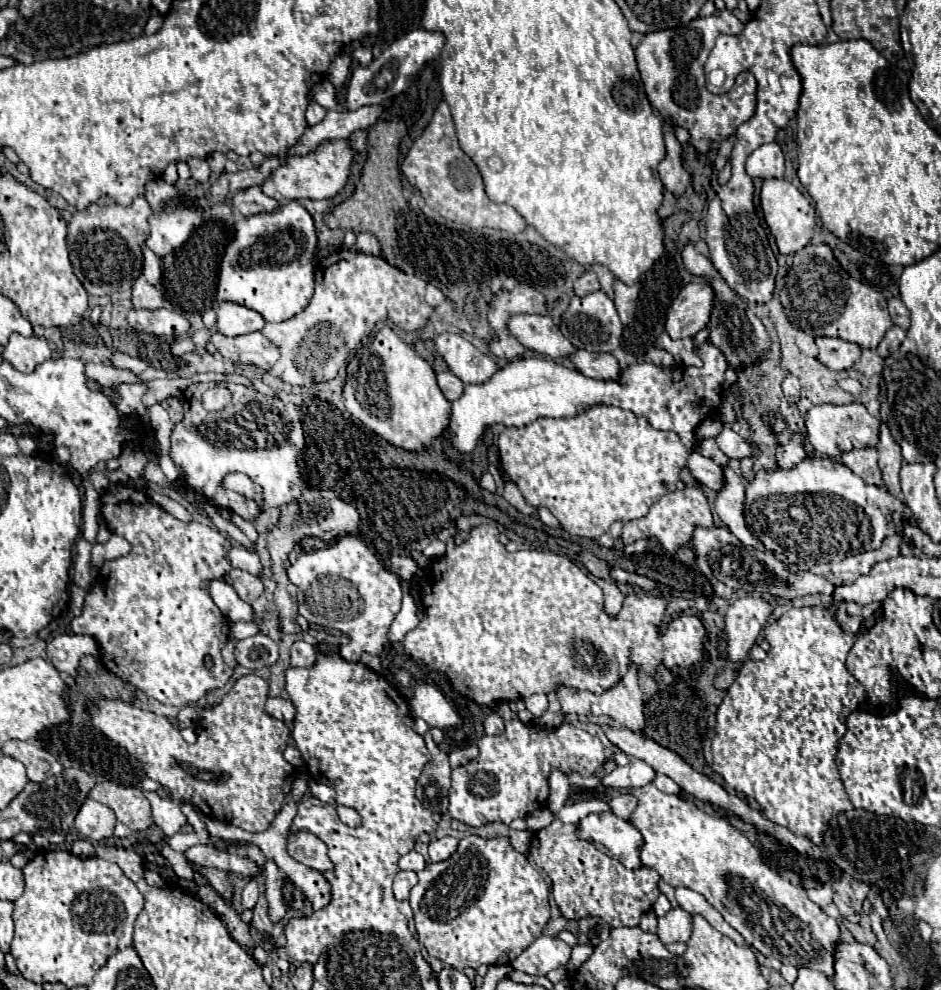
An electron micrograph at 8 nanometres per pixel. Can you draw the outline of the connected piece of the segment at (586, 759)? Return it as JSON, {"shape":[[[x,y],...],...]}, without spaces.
{"shape":[[[512,720],[506,722],[502,736],[480,738],[478,748],[480,756],[476,760],[452,770],[452,786],[448,790],[450,804],[446,814],[468,826],[484,826],[488,822],[510,824],[514,818],[526,818],[530,812],[544,808],[550,770],[560,768],[564,774],[576,770],[582,776],[592,776],[612,756],[612,750],[598,736],[568,722],[552,732],[544,732]]]}

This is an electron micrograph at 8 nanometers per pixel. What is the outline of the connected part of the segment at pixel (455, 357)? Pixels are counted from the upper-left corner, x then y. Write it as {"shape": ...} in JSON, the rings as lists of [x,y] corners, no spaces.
{"shape":[[[440,334],[436,338],[436,350],[464,384],[488,382],[500,370],[492,356],[482,354],[458,334]]]}

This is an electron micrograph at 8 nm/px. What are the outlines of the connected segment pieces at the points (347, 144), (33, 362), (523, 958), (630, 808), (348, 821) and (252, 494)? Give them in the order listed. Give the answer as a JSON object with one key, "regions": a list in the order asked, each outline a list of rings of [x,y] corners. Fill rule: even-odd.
{"regions":[[[[332,140],[332,142],[320,144],[314,152],[306,156],[298,156],[298,154],[288,156],[286,162],[278,166],[262,182],[262,192],[280,202],[290,202],[290,200],[300,200],[300,198],[310,198],[310,200],[334,198],[348,182],[354,154],[356,150],[352,148],[350,140]]],[[[12,334],[10,342],[2,352],[2,358],[10,362],[18,372],[24,372],[24,374],[30,374],[38,364],[50,360],[50,356],[52,356],[52,350],[46,338],[38,338],[38,336],[24,338],[20,334]]],[[[540,936],[512,962],[512,968],[522,970],[526,974],[548,974],[554,968],[566,966],[570,954],[572,948],[560,938]]],[[[624,792],[624,794],[618,794],[616,798],[612,798],[610,806],[612,806],[612,812],[614,812],[618,818],[628,820],[630,814],[634,812],[634,808],[638,806],[638,798],[636,798],[634,794],[630,794],[630,792]]],[[[338,805],[339,808],[336,808],[340,820],[350,827],[358,827],[361,824],[360,815],[352,808]],[[338,810],[343,810],[343,813],[338,812]],[[347,810],[347,814],[344,811]]],[[[230,474],[230,476],[226,476],[224,484],[226,484],[226,488],[230,488],[234,492],[240,492],[246,498],[252,498],[252,500],[260,500],[260,496],[262,496],[260,494],[262,488],[258,488],[258,484],[254,484],[248,476],[242,476],[242,474]]]]}

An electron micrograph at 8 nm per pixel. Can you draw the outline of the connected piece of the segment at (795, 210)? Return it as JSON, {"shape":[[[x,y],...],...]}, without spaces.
{"shape":[[[784,178],[764,180],[762,192],[760,192],[760,204],[762,204],[766,224],[770,232],[774,234],[776,244],[780,248],[780,254],[794,254],[802,250],[806,244],[810,244],[814,226],[816,226],[816,210],[792,182]]]}

